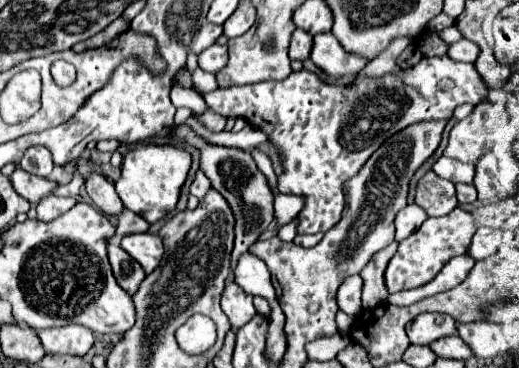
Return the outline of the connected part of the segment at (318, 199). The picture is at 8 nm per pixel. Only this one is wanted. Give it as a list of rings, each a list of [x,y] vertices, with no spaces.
[[[436,56],[436,58],[422,58],[418,66],[406,70],[394,70],[380,78],[364,78],[354,80],[348,86],[326,84],[314,72],[300,70],[292,72],[288,78],[274,82],[258,82],[258,84],[244,84],[232,88],[218,88],[214,92],[204,94],[208,108],[222,116],[240,116],[248,120],[250,126],[260,128],[272,146],[278,148],[282,158],[284,174],[280,176],[280,192],[282,194],[296,194],[304,198],[304,208],[298,214],[298,234],[318,234],[328,232],[338,220],[344,210],[344,192],[342,186],[348,178],[356,176],[358,170],[366,164],[366,160],[396,132],[428,120],[446,120],[452,116],[458,104],[470,102],[480,104],[486,100],[488,88],[480,82],[474,64],[456,62],[450,56]]]

